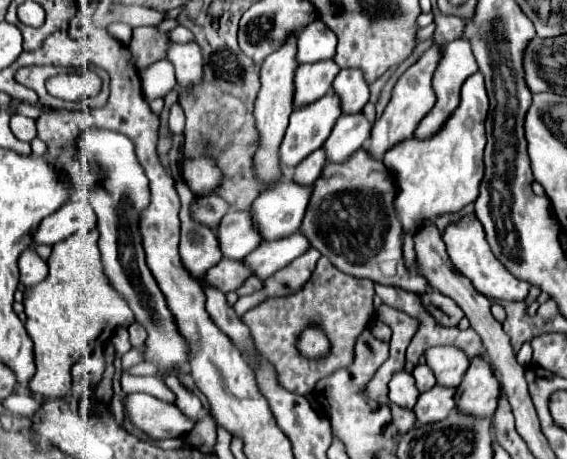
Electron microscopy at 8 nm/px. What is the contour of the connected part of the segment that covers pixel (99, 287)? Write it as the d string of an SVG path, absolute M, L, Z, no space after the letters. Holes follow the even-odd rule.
M90 230L76 232L62 242L56 242L48 258L48 276L40 284L24 290L24 310L28 316L26 330L34 342L36 360L36 374L28 384L32 392L50 398L65 395L72 382L72 364L94 352L98 338L104 332L106 312L110 312L110 332L120 324L130 326L134 322L134 314L128 308L128 302L106 282L96 240L98 232ZM96 294L100 294L102 298L98 298ZM104 294L110 294L110 306L106 308Z

